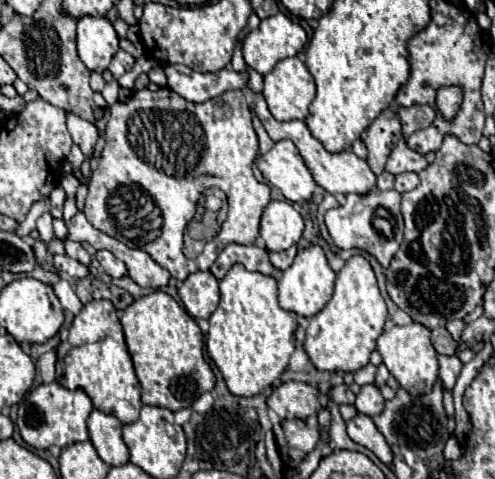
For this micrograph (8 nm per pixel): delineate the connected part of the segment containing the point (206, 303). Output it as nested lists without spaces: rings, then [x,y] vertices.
[[[196,271],[182,281],[178,295],[194,319],[208,319],[220,301],[218,279],[210,271]]]

